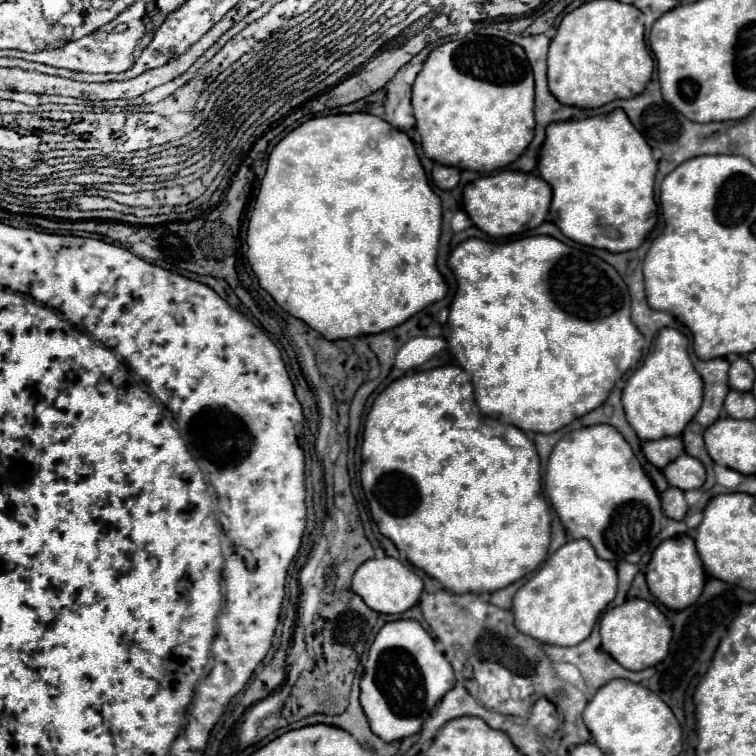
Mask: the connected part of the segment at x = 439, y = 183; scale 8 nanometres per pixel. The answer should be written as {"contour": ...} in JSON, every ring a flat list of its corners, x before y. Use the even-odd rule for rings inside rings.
{"contour":[[435,164,433,168,433,182,437,188,441,190,453,190,459,182,459,170,453,168,453,166,441,166,441,164]]}

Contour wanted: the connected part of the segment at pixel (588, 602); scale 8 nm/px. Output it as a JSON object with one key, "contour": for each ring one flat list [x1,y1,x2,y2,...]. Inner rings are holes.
{"contour":[[571,540,561,546,533,578,513,596,515,628,543,644,577,646,583,642,601,612,617,594,617,570,601,560,589,540]]}

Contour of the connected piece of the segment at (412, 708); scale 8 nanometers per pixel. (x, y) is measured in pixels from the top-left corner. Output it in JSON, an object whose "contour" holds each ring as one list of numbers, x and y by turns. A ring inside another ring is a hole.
{"contour":[[395,620,379,630,359,686,359,702,373,734,385,742,393,742,421,730,433,706,455,686,455,674,451,664,437,650,435,640,417,620]]}

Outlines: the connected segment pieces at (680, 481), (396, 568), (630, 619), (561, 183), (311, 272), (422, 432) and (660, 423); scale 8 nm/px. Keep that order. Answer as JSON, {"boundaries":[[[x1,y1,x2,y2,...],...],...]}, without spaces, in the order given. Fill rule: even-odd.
{"boundaries":[[[681,454,677,460,673,460,673,464,665,466,663,474,665,474,669,486,681,488,683,492,693,490,693,488,701,488,705,482,703,464,689,454]],[[383,556,383,558,373,558,361,564,353,576,351,588,375,612,401,614,419,602,419,596,423,592,423,580,413,570,409,570,405,564,401,564,397,558]],[[635,598,627,600,617,608,607,610,599,622,599,630,601,630,601,648,609,652,627,670,645,670,649,666,655,666,669,652,671,642,669,622,659,612,659,608,655,608,655,604,647,600]],[[621,108,603,116,549,124,537,170,553,188,547,220,579,244,609,252,635,250,657,224,653,194,657,160]],[[361,112,335,114,335,116,331,114,331,116,311,118,309,122,301,124,299,128,289,132,269,154,269,164,261,180,261,188,249,220,247,258,253,272,259,278,259,284,273,296,273,300,285,312,303,320,309,328,317,330,327,340,345,340,353,336,369,336,391,330,409,320,413,314,427,308,429,304,443,300,443,296,447,294,447,286,435,266,439,234,441,234,441,200,429,186,428,177,417,158,411,138,373,114,361,114]],[[441,366,425,372,415,372,411,376,401,376,399,380,391,382,373,402,363,430,363,446,361,446,361,486,365,498,371,508,371,516,377,522,381,534,385,534,393,544,405,552,413,566,425,570,429,576,437,578,449,592,495,592,501,590,529,572,533,572,547,556,549,550,549,534,551,534,551,516,549,506,541,490,541,474,539,474,539,456,535,444,521,432,517,426,501,424,493,418,485,418,475,414,475,400,473,400,473,384,471,376,461,366]],[[663,328,643,360,643,364,631,374,623,388,623,408,629,426,639,440,659,440,665,436,681,436,687,422,697,414,703,401,703,381,697,376,689,354,687,338,675,328]]]}

